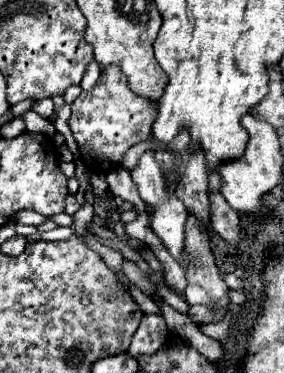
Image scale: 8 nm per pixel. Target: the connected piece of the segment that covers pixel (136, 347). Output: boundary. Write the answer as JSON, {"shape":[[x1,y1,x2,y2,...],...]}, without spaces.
{"shape":[[144,314,140,328,132,336,130,354,132,356,142,356,142,354,152,354,152,352,160,350,166,336,168,336,168,326,166,326,164,318]]}

